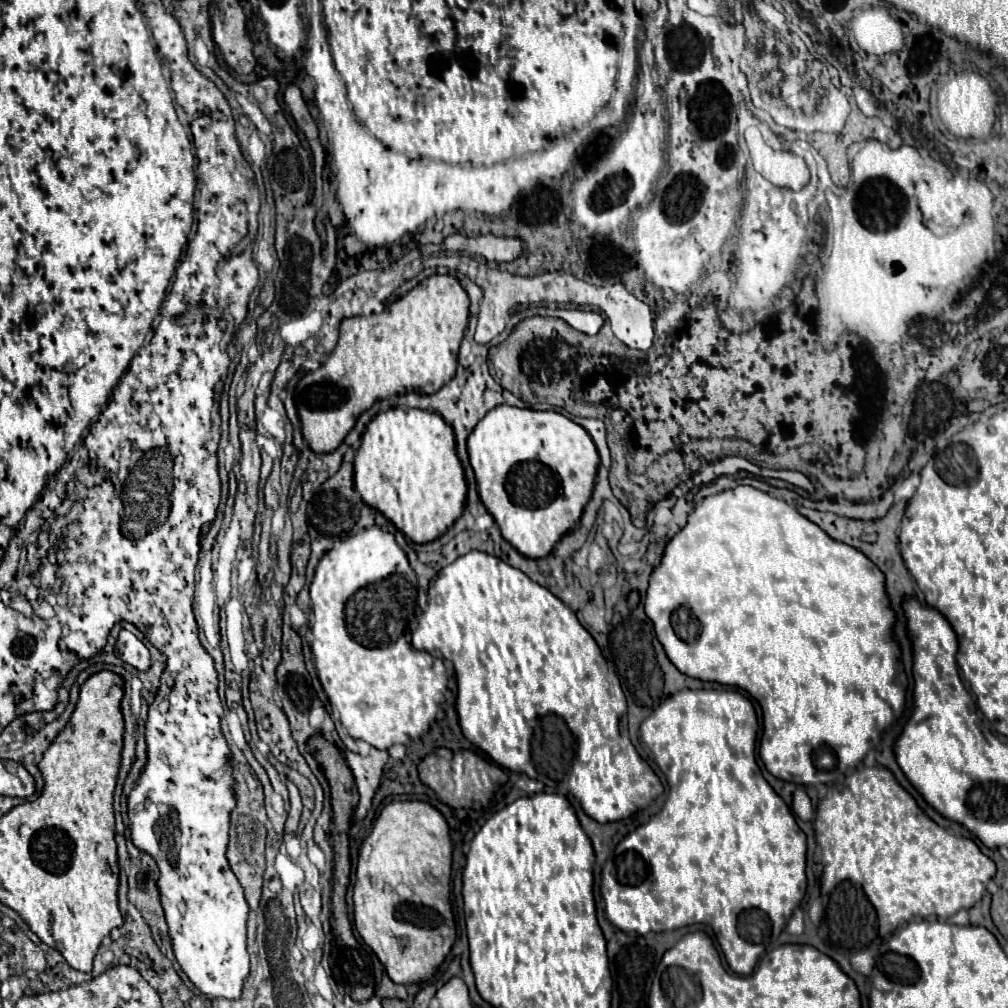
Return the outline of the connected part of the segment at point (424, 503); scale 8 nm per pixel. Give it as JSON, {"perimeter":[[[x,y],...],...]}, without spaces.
{"perimeter":[[[391,408],[381,412],[369,422],[355,454],[355,488],[367,506],[385,514],[413,542],[425,544],[439,538],[463,514],[467,498],[467,480],[455,452],[453,428],[441,414],[429,410]]]}

